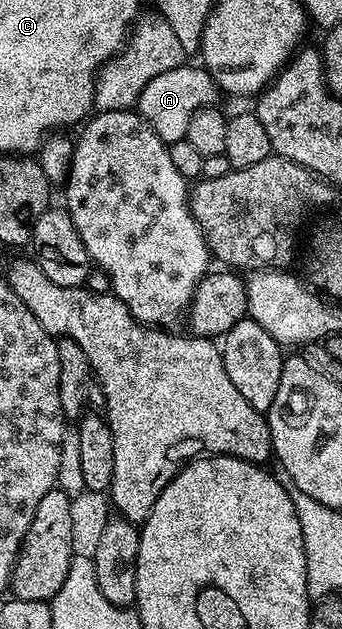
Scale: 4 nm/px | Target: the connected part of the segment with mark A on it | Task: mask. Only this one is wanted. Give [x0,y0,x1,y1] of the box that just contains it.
[136,63,221,145]

